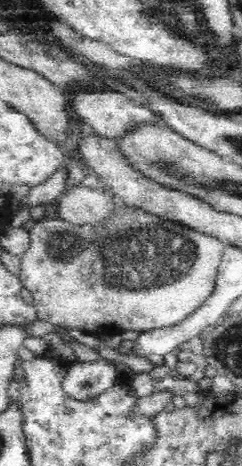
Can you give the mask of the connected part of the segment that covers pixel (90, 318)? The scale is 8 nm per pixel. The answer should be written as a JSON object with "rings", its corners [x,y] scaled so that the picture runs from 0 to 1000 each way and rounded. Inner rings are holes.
{"rings":[[[504,442],[479,453],[459,474],[417,476],[409,483],[302,483],[236,466],[231,470],[174,470],[153,474],[128,494],[120,536],[83,545],[83,599],[124,650],[140,657],[153,685],[198,691],[227,704],[318,704],[393,721],[459,721],[500,717],[521,708],[566,708],[574,715],[632,706],[723,700],[756,691],[818,657],[831,657],[876,629],[897,577],[913,567],[930,526],[888,509],[806,498],[740,479],[640,470],[591,453]]]}

